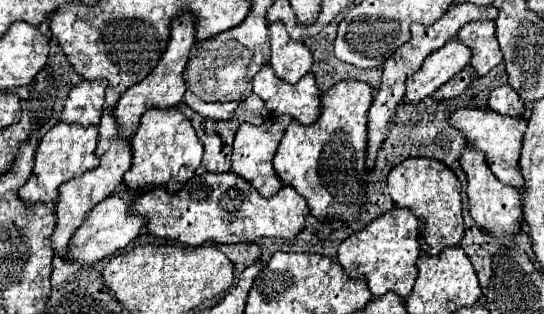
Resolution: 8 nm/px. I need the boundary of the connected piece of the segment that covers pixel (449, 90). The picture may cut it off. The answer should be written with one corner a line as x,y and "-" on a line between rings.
457,74
453,76
445,86
441,86
437,92
433,92
433,98
435,100
445,100
445,98
457,98
463,94
463,90
467,88
469,80
463,76
463,74

